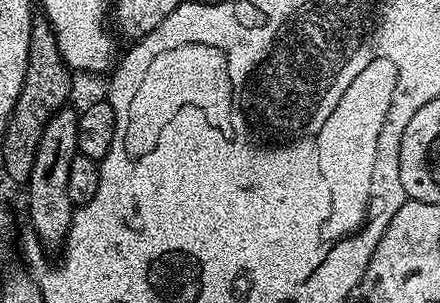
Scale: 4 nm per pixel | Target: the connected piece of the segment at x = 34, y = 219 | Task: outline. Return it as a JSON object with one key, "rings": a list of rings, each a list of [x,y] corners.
{"rings":[[[65,108],[54,112],[42,128],[42,140],[38,140],[38,152],[34,152],[34,164],[26,183],[28,189],[28,222],[36,229],[35,237],[45,247],[59,247],[68,236],[72,223],[74,204],[70,200],[69,177],[70,160],[78,153],[78,120],[79,113]]]}

